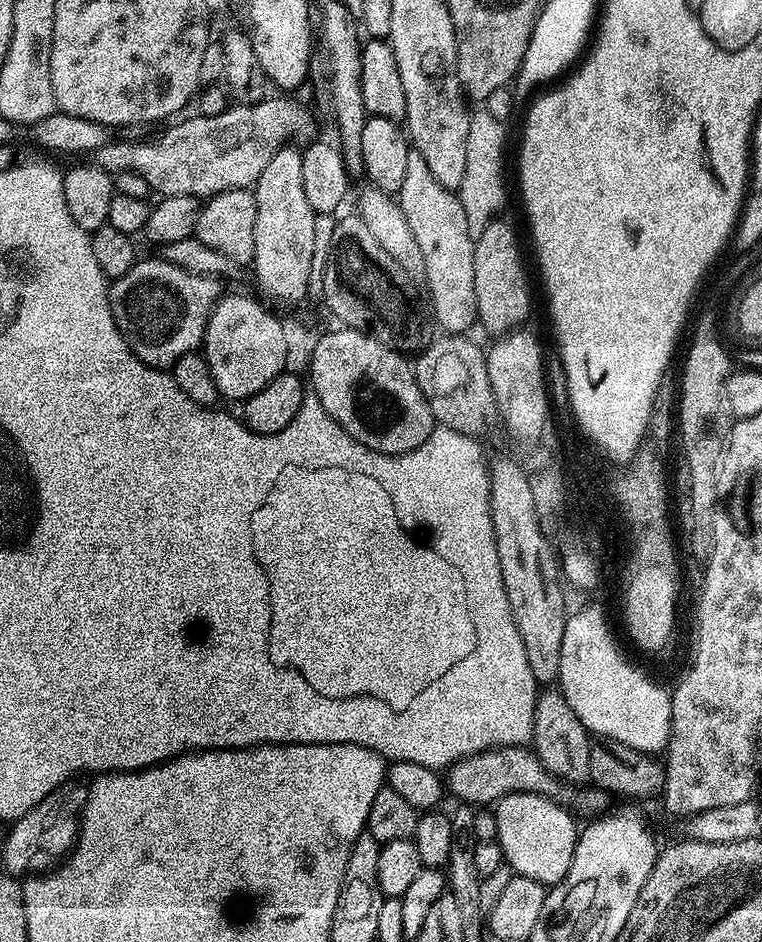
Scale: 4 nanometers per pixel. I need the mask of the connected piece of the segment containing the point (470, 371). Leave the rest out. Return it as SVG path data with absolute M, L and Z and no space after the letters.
M444 334L441 335L441 337L441 340L436 340L433 344L431 341L431 343L415 357L414 367L418 386L430 406L433 421L435 421L439 427L458 430L467 436L483 437L483 432L486 431L495 420L496 423L498 420L494 390L490 386L490 374L486 370L488 357L485 349L483 347L480 349L474 341L467 340L469 337L464 334Z

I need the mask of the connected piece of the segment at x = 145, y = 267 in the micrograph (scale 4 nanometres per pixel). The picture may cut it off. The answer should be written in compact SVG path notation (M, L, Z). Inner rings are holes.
M140 258L122 278L111 281L108 301L132 353L152 368L168 370L182 354L203 345L208 319L222 295L220 284L215 276L190 274L163 258Z

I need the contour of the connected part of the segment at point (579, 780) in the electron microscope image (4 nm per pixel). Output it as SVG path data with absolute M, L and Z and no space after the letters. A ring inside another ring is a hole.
M545 687L537 695L534 730L530 744L542 766L557 781L565 780L568 784L582 784L581 786L589 783L590 750L592 749L590 733L582 726L578 714L574 714L570 702L566 702L559 687Z

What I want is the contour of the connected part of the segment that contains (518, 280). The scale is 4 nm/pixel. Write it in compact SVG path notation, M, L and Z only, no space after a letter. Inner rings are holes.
M497 218L489 222L486 230L482 230L480 236L475 237L474 246L474 298L476 299L476 318L479 327L484 327L493 336L507 335L509 332L519 329L520 324L528 316L532 308L532 292L528 289L528 272L524 269L524 256L520 253L520 240L516 232L504 221Z

